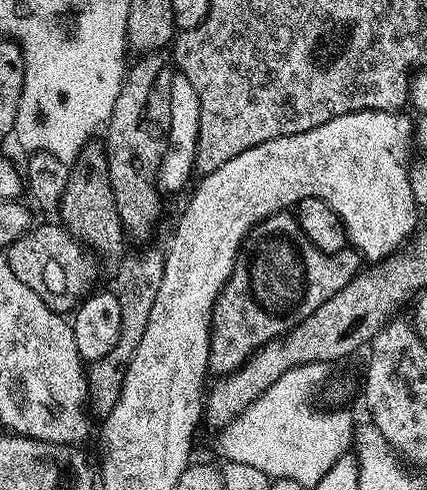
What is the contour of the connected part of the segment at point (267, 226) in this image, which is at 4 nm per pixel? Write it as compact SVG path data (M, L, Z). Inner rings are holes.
M291 213L271 215L263 223L252 227L243 238L243 247L237 253L233 273L229 281L221 289L211 314L211 340L209 341L208 372L212 376L222 377L233 373L246 361L258 347L263 347L269 341L291 331L313 309L321 309L333 293L345 289L349 281L361 270L361 256L354 249L344 249L333 253L325 253L307 242L303 232L299 229L298 218Z

